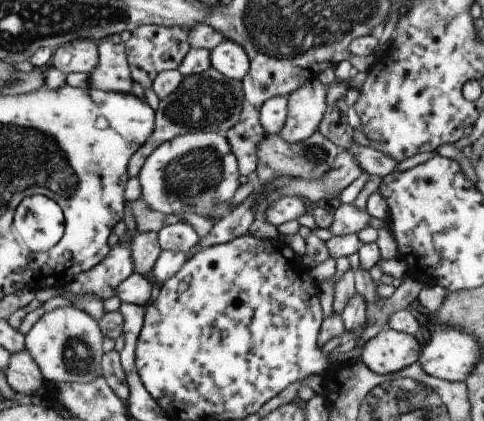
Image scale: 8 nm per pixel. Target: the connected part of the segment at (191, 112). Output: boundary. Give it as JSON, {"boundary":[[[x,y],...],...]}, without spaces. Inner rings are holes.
{"boundary":[[[210,67],[201,74],[183,77],[180,85],[163,100],[159,101],[154,112],[152,133],[147,140],[130,156],[127,163],[129,177],[137,176],[147,155],[162,142],[188,132],[214,132],[224,135],[236,123],[243,105],[243,91],[240,80],[231,80]]]}

